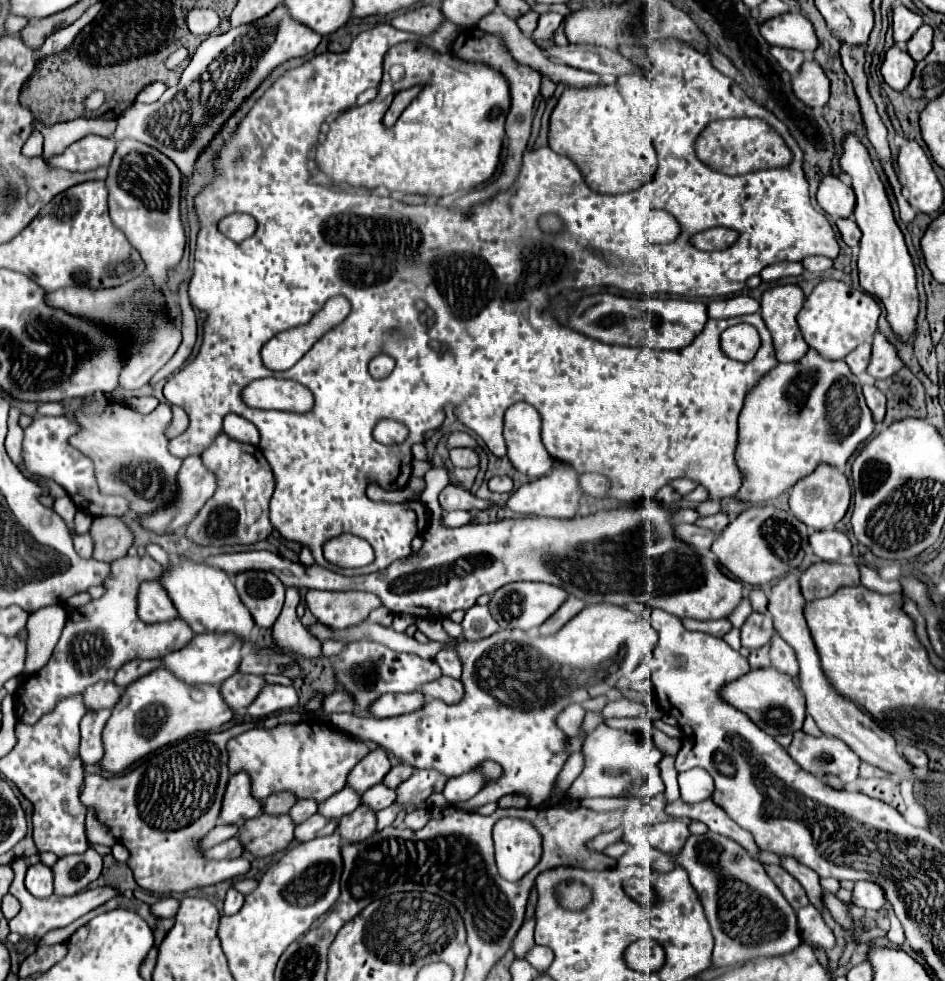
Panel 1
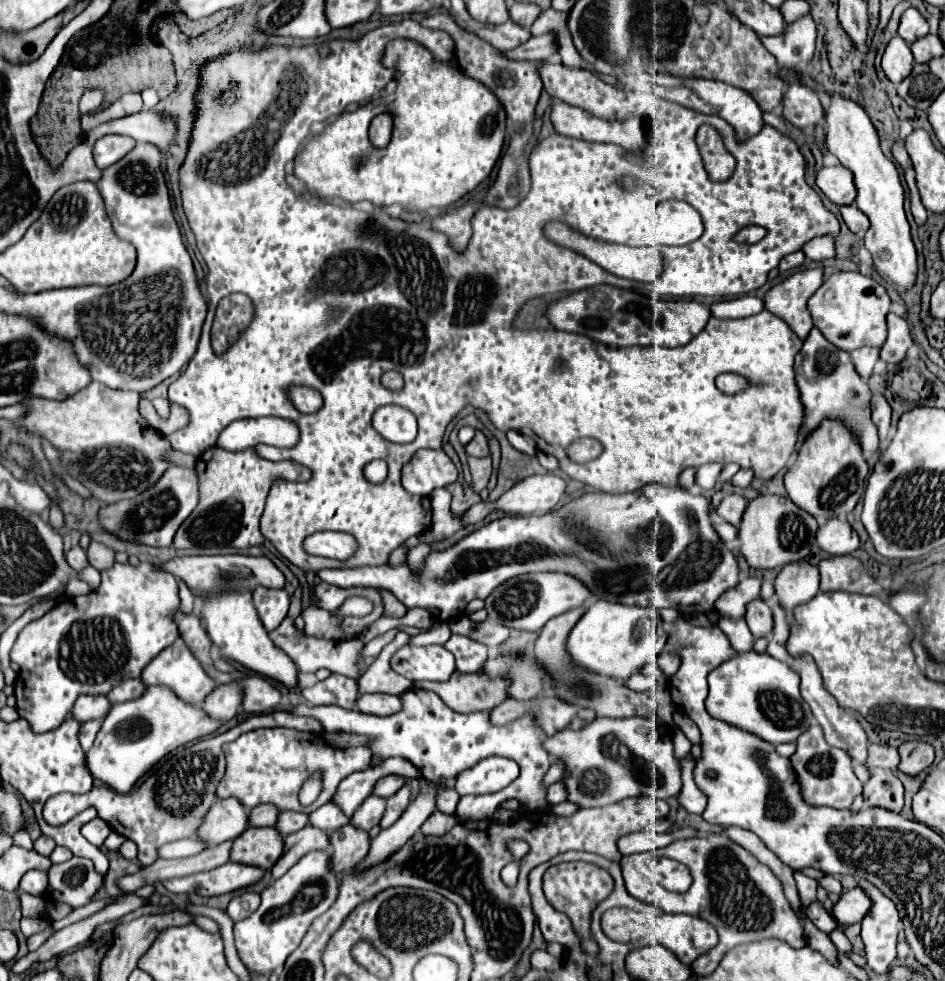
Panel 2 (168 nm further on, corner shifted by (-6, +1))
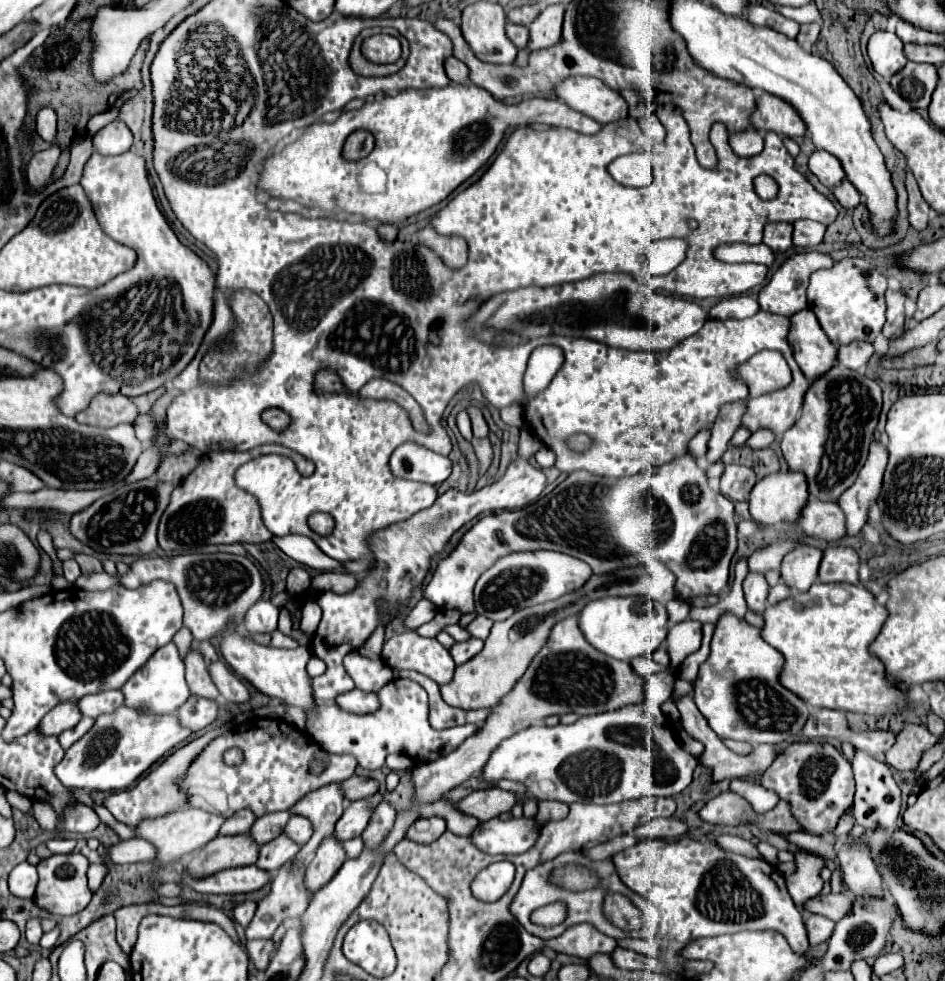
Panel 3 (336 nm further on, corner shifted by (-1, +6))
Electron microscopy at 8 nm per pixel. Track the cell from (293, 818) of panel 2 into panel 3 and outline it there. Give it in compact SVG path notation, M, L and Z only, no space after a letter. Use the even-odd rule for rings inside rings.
M272 812L272 814L266 814L262 818L256 818L256 822L252 824L252 828L248 830L250 838L254 842L258 842L258 846L274 840L276 836L282 834L286 822L288 822L290 814L288 812Z

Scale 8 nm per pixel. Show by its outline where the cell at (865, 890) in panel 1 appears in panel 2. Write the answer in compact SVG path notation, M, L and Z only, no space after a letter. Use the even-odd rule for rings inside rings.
M855 887L841 895L841 899L833 907L833 913L837 923L851 925L851 923L859 923L869 913L871 905L873 905L871 897L861 887Z

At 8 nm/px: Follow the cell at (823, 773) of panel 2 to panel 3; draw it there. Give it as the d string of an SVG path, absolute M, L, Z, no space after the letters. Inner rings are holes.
M796 742L772 766L762 774L762 786L776 790L776 794L788 802L794 820L808 834L822 836L832 832L842 812L854 798L854 776L850 762L830 744L822 742Z

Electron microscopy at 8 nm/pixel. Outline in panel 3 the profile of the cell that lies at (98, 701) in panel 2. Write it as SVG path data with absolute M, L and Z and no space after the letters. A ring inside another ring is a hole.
M62 702L54 710L50 710L50 714L46 714L42 718L42 722L38 724L38 730L44 736L58 736L60 732L64 732L68 728L74 728L80 722L80 718L82 718L82 714L78 714L76 704Z

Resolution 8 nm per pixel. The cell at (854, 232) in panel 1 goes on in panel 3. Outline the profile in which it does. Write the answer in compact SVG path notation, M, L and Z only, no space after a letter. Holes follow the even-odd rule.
M846 178L846 182L840 182L832 192L834 192L836 200L838 200L844 208L854 208L854 206L860 204L860 194L858 194L858 190L854 188L854 184L852 184L848 178Z

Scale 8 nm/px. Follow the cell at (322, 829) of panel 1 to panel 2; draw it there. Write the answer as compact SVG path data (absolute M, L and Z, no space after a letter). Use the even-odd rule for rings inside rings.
M305 825L303 829L287 835L285 851L271 869L273 879L279 879L279 875L283 875L283 871L289 871L291 863L295 863L295 859L301 859L307 851L327 849L327 847L329 847L329 835L313 825Z

